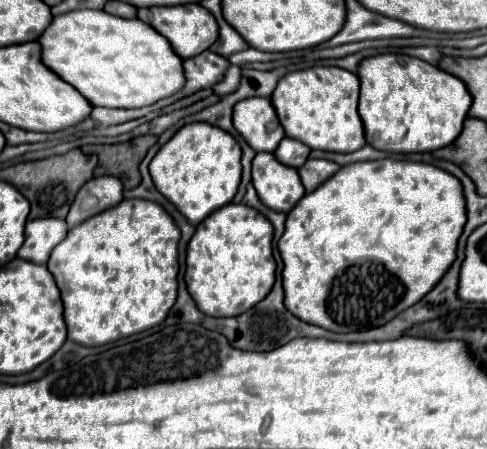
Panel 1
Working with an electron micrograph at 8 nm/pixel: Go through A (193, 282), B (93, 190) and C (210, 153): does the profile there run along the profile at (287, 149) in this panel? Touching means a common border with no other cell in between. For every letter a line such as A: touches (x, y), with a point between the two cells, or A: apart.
A: apart
B: apart
C: apart

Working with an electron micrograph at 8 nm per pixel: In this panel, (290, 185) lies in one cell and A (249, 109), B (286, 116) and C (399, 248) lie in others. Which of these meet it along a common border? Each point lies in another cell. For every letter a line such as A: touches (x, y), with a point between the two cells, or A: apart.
A: touches (265, 151)
B: apart
C: touches (295, 204)

